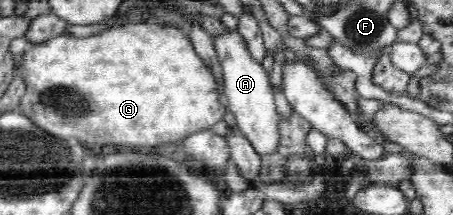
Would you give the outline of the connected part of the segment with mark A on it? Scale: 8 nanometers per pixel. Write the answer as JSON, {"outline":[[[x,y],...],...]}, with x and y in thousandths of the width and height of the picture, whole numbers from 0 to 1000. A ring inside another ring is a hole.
{"outline":[[[501,140],[472,177],[477,251],[490,312],[494,474],[521,544],[523,591],[547,637],[570,721],[600,712],[614,679],[618,619],[611,595],[614,530],[592,340],[578,293],[558,279],[525,140]]]}

